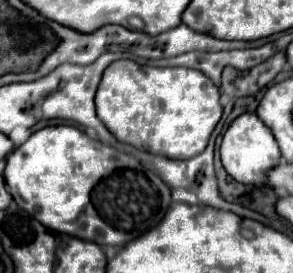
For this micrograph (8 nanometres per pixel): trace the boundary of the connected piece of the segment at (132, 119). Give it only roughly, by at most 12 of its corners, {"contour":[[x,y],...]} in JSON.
{"contour":[[120,59],[96,91],[118,141],[202,153],[218,87],[186,67]]}

